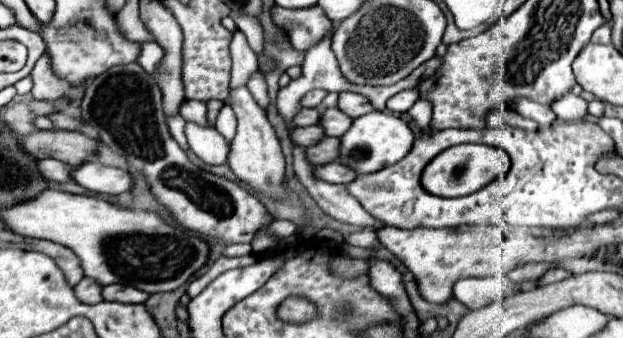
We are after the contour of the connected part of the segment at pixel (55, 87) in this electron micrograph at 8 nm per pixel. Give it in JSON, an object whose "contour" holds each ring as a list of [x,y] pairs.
{"contour":[[[45,53],[33,67],[31,71],[33,77],[33,89],[31,95],[35,99],[47,99],[47,101],[55,101],[59,97],[67,95],[67,81],[59,79],[53,71],[51,71],[51,59]]]}

